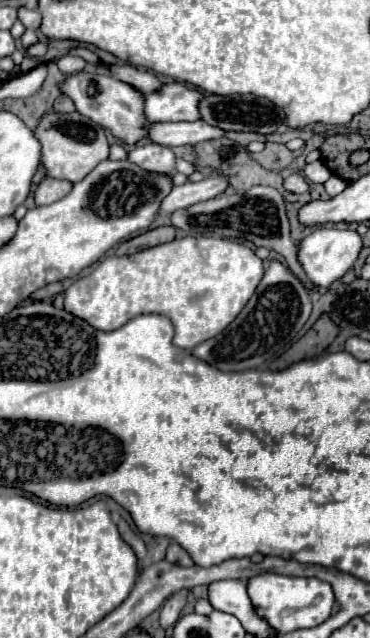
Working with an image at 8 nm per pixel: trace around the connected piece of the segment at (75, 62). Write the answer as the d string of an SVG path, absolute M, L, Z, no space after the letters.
M65 55L65 57L61 57L61 59L57 61L57 67L59 67L61 73L67 75L67 77L69 77L71 73L83 71L85 65L87 65L87 61L81 59L81 57L75 57L75 55Z

